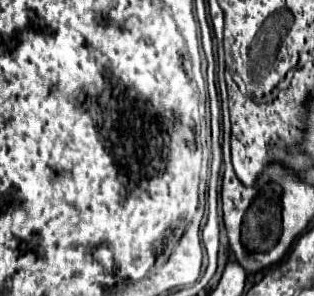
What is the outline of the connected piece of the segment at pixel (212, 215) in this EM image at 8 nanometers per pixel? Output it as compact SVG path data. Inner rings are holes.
M209 189L209 217L203 228L203 245L209 253L209 279L217 267L217 249L219 249L219 217L217 217L217 189Z

